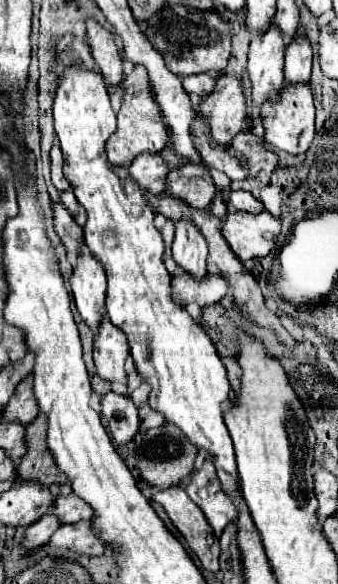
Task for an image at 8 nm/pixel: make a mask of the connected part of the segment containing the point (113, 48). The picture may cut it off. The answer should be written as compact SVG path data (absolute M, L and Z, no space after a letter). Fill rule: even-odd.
M94 18L86 20L86 28L88 28L90 46L92 46L92 56L94 56L96 64L100 66L102 76L112 86L120 84L120 80L122 80L122 60L120 60L116 40L112 38L112 32L108 32Z

